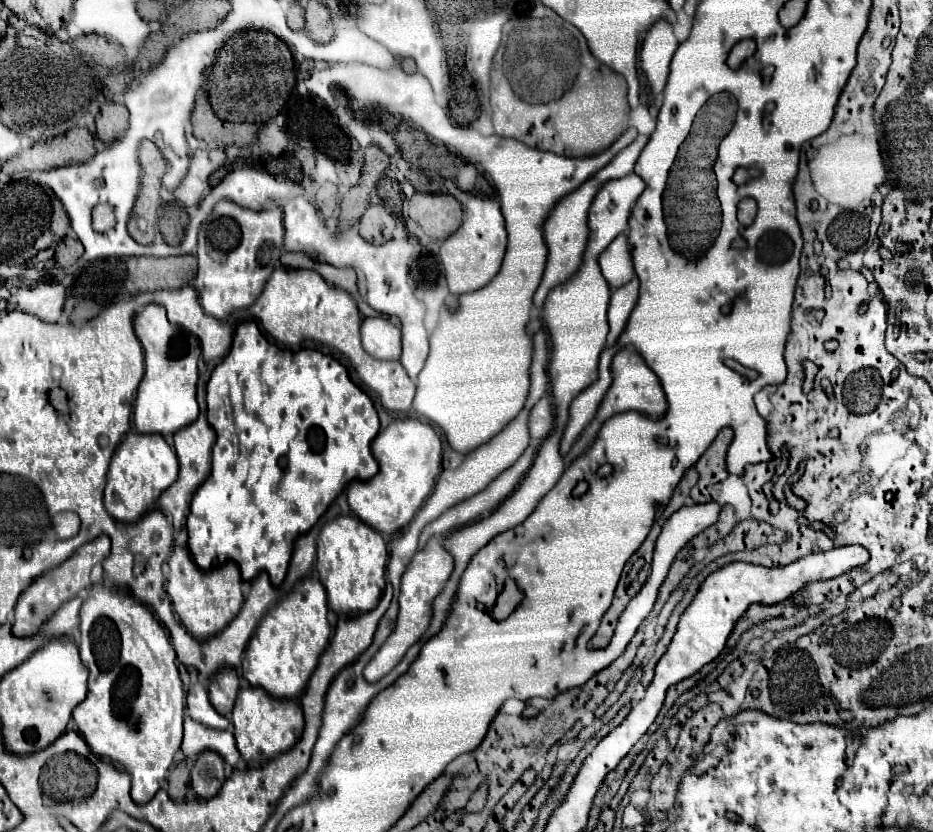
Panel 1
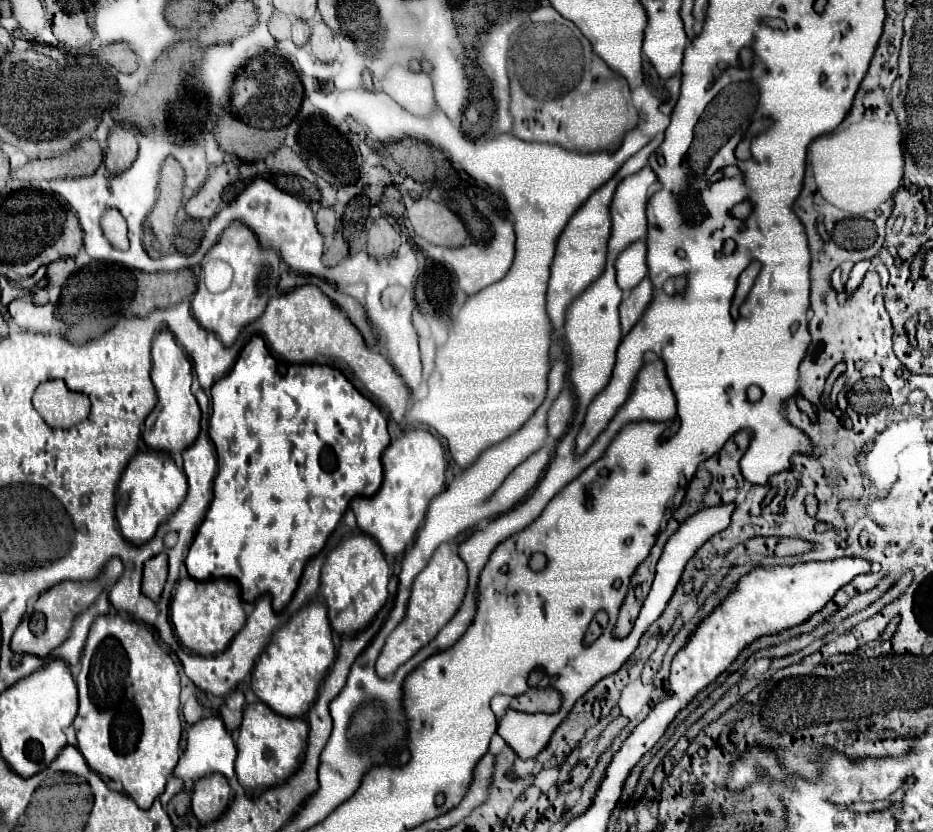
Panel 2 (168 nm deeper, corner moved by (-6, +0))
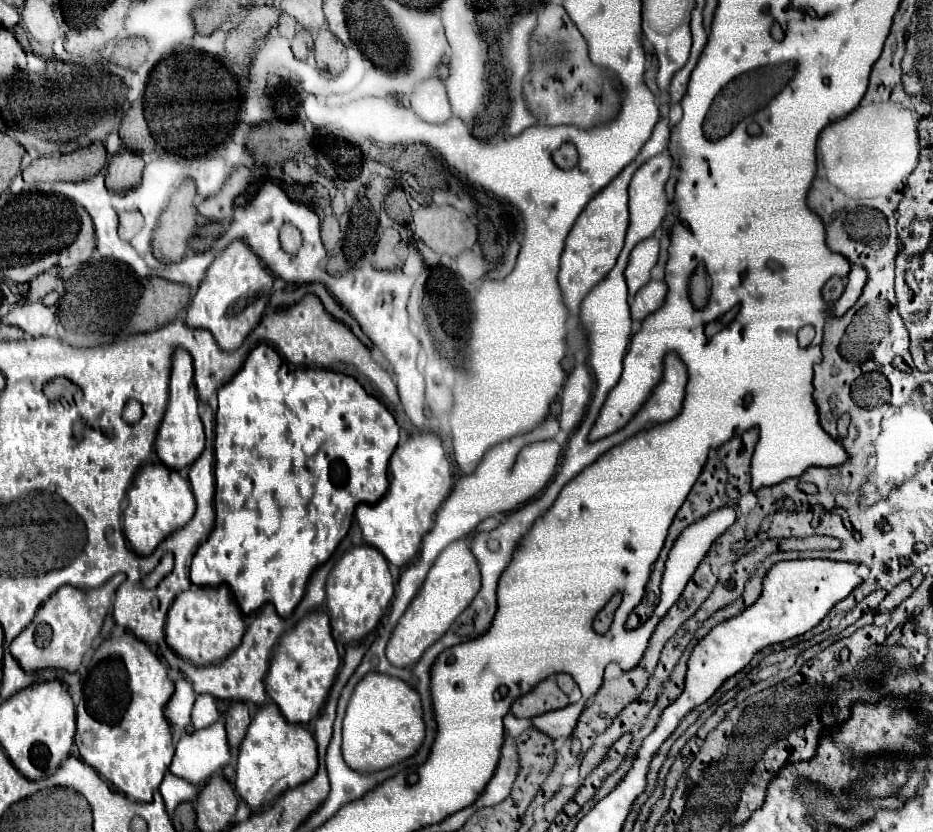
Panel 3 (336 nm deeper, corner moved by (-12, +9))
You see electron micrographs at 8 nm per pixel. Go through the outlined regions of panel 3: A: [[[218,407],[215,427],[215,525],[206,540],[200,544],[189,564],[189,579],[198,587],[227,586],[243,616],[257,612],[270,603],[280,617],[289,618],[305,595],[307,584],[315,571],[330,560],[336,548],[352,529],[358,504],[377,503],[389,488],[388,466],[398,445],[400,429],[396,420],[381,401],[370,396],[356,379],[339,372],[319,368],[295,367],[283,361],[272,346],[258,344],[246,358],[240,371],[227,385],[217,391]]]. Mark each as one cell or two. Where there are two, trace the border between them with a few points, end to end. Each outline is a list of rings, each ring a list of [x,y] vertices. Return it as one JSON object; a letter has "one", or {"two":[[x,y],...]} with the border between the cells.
{"A":"one"}

